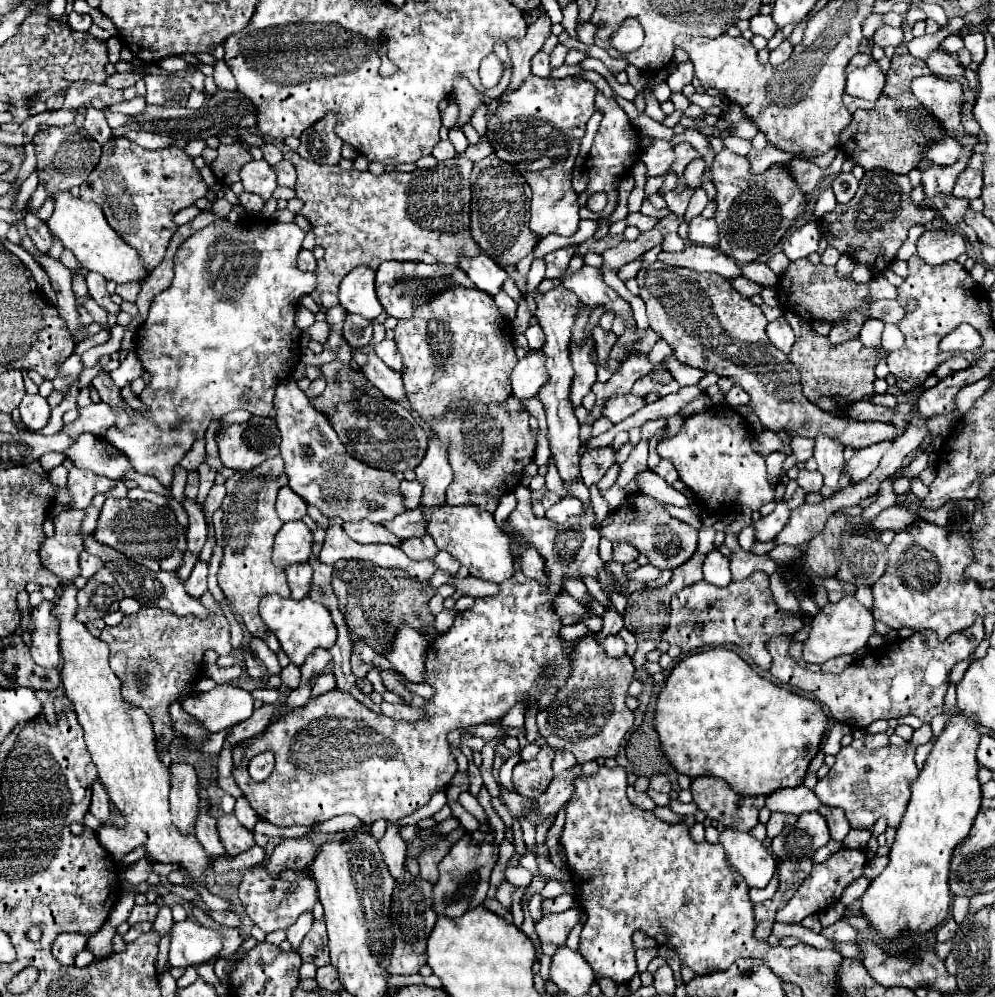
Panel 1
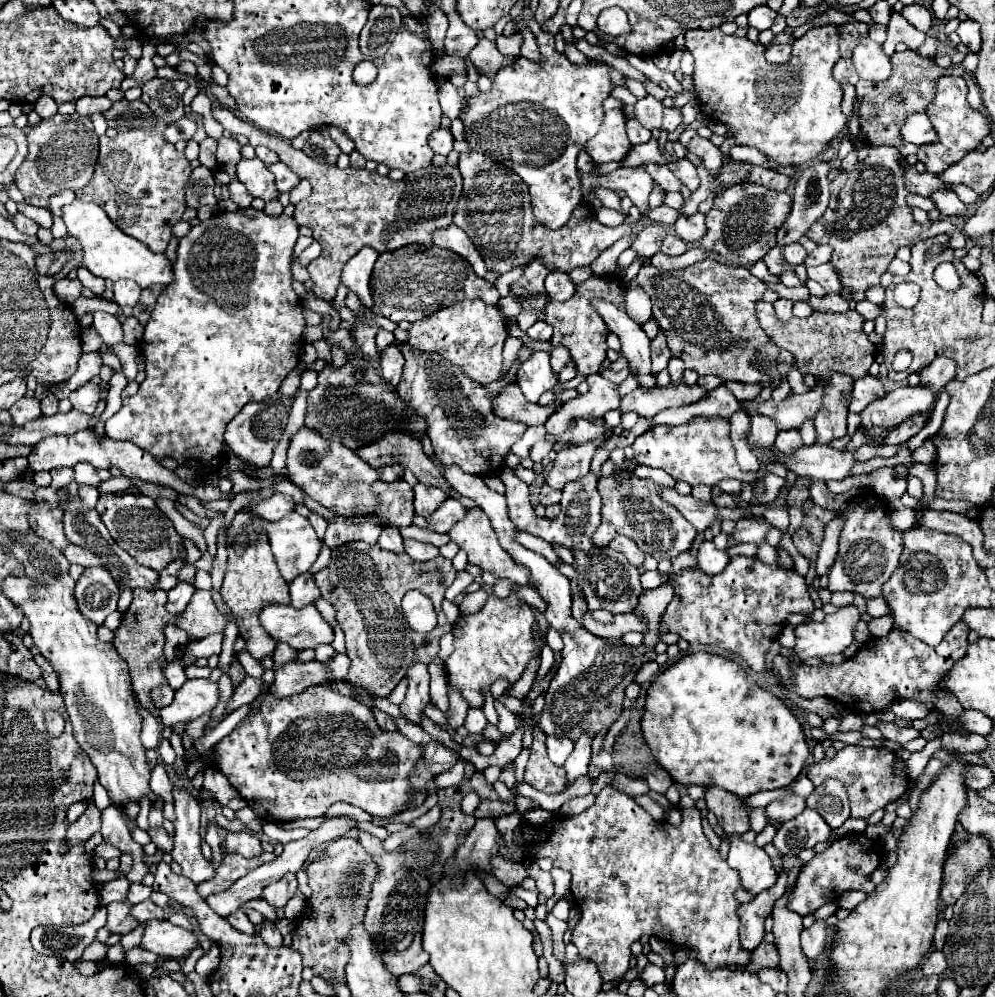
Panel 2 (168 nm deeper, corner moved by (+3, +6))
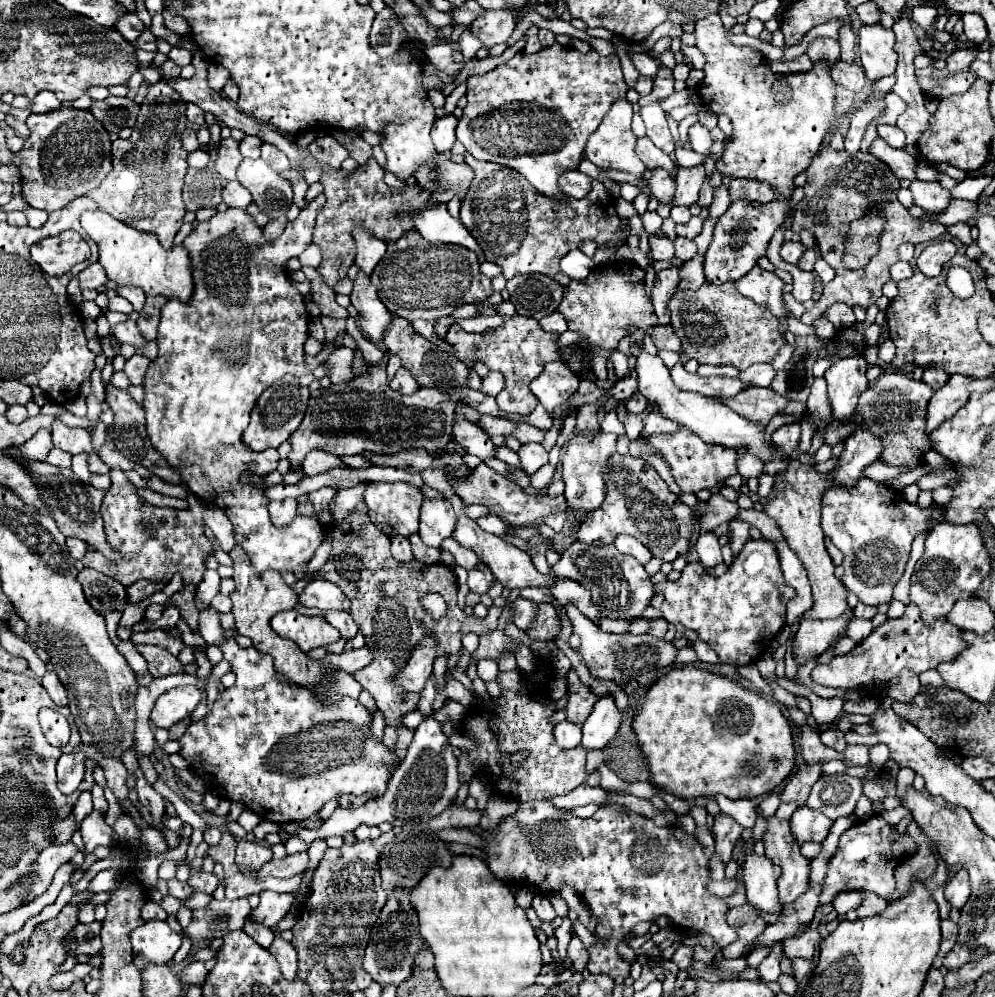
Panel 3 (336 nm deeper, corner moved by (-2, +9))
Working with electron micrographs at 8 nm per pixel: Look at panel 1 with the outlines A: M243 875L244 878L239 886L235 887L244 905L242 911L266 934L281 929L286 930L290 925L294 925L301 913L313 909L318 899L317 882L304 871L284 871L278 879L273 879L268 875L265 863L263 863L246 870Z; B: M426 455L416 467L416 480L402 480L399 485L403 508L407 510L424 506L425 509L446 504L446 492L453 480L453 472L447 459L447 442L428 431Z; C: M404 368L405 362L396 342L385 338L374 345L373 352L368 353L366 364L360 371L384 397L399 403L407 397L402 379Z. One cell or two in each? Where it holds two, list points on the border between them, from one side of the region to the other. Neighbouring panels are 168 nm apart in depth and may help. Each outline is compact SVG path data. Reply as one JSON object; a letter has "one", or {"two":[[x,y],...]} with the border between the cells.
{"A":"one","B":{"two":[[416,480],[422,487],[420,495],[421,505]]},"C":{"two":[[373,352],[391,369],[401,374]]}}

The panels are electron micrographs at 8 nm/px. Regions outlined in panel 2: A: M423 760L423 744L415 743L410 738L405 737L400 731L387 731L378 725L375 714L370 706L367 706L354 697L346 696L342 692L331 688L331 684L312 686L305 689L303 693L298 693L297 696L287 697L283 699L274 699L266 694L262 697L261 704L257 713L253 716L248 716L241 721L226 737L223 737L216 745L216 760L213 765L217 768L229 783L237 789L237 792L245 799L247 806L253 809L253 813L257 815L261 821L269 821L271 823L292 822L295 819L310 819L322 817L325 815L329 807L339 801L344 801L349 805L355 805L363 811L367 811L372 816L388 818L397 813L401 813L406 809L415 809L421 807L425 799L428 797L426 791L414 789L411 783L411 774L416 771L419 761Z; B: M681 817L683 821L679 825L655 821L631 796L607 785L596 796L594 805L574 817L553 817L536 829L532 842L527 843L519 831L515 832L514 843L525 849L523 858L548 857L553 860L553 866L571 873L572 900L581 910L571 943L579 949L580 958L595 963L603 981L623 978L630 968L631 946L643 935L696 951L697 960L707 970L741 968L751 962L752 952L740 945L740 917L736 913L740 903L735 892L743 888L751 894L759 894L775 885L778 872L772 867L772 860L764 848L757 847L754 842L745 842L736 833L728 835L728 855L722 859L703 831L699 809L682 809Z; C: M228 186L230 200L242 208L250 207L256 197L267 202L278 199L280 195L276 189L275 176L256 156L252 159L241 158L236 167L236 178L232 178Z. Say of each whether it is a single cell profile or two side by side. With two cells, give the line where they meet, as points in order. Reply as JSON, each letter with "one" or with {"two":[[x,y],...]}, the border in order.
{"A":"one","B":{"two":[[726,859],[726,862],[738,873],[742,887]]},"C":{"two":[[235,178],[246,188],[254,197]]}}

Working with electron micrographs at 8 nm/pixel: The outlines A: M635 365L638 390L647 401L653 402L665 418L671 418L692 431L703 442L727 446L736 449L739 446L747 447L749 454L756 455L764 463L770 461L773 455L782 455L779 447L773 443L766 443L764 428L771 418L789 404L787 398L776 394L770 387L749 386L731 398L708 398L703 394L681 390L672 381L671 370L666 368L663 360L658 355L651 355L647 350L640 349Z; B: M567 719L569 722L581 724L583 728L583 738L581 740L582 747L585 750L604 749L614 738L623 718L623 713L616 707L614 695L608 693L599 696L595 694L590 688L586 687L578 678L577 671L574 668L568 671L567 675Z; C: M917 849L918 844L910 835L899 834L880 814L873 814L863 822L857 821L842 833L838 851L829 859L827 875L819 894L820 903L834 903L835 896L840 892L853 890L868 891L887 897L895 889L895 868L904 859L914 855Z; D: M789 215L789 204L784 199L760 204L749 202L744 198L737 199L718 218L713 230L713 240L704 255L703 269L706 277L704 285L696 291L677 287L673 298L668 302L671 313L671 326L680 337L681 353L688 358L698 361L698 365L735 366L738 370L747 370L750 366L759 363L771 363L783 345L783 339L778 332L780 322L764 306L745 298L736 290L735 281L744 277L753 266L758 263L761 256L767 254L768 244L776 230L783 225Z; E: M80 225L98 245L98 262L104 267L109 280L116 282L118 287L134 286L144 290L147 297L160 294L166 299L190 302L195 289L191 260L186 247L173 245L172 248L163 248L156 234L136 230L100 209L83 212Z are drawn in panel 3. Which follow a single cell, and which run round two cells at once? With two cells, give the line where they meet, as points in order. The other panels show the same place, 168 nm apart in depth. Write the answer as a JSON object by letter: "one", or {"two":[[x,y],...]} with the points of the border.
{"A":{"two":[[718,399],[722,400],[740,416],[748,421],[756,422],[763,428]]},"B":{"two":[[600,696],[591,706],[583,724]]},"C":"one","D":{"two":[[706,281],[714,284],[722,284],[728,280],[734,281]]},"E":"one"}

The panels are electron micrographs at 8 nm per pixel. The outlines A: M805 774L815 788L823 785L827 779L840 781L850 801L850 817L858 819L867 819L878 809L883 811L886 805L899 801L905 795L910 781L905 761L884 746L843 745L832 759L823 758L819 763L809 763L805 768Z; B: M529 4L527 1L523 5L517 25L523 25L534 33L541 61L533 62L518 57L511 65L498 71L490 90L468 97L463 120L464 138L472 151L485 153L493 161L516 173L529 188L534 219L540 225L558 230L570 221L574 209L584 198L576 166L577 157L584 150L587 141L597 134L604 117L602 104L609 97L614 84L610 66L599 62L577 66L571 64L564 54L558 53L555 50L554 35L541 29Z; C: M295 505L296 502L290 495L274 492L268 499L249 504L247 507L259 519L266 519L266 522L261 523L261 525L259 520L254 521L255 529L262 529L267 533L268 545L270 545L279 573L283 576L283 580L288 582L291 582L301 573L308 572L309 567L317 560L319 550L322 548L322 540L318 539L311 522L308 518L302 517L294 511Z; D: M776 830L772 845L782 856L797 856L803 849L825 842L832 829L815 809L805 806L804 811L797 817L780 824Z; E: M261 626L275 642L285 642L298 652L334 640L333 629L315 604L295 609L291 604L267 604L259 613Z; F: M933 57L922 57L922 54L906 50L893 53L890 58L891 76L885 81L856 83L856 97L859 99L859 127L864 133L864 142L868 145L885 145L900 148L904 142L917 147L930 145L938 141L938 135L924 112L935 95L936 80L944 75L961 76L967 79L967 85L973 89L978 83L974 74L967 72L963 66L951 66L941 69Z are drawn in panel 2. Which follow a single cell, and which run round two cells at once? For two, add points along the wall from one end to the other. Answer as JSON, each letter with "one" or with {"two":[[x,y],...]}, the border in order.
{"A":"one","B":"one","C":{"two":[[293,511],[291,510],[276,521],[266,522]]},"D":"one","E":"one","F":{"two":[[923,112],[912,113],[900,127],[901,136],[904,141]]}}

